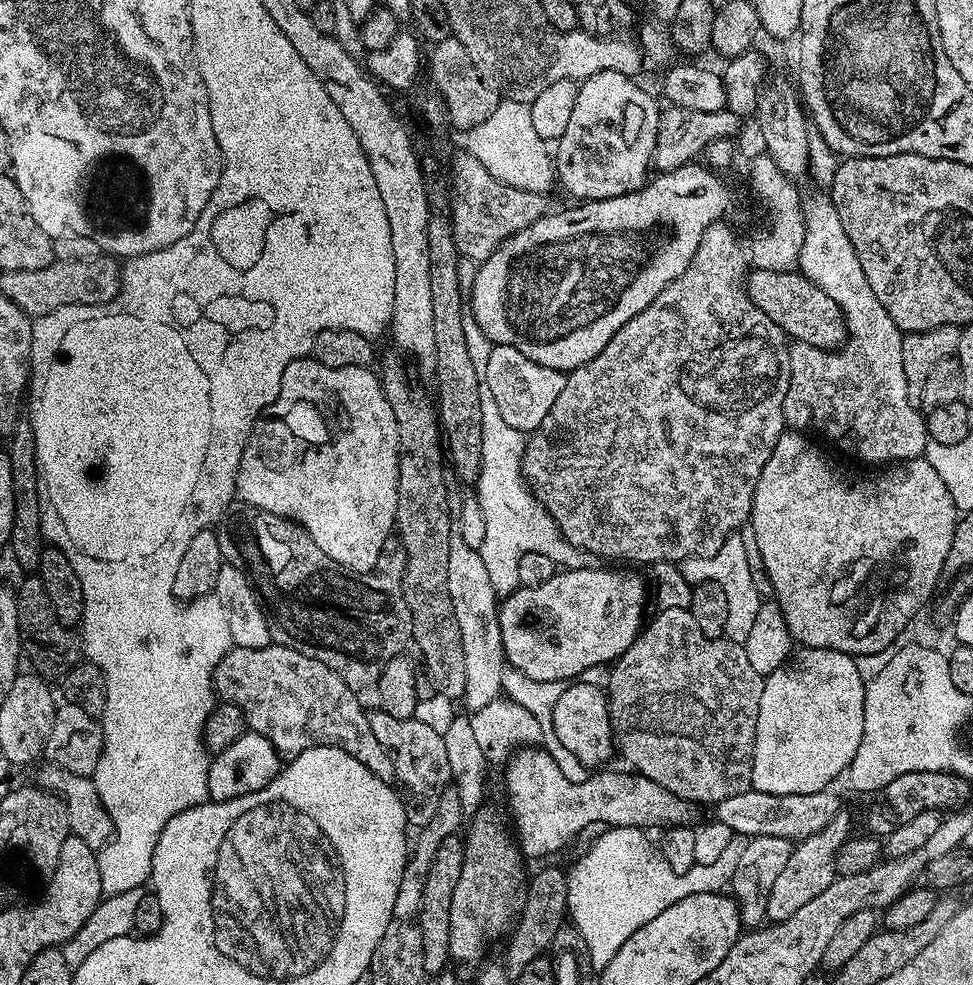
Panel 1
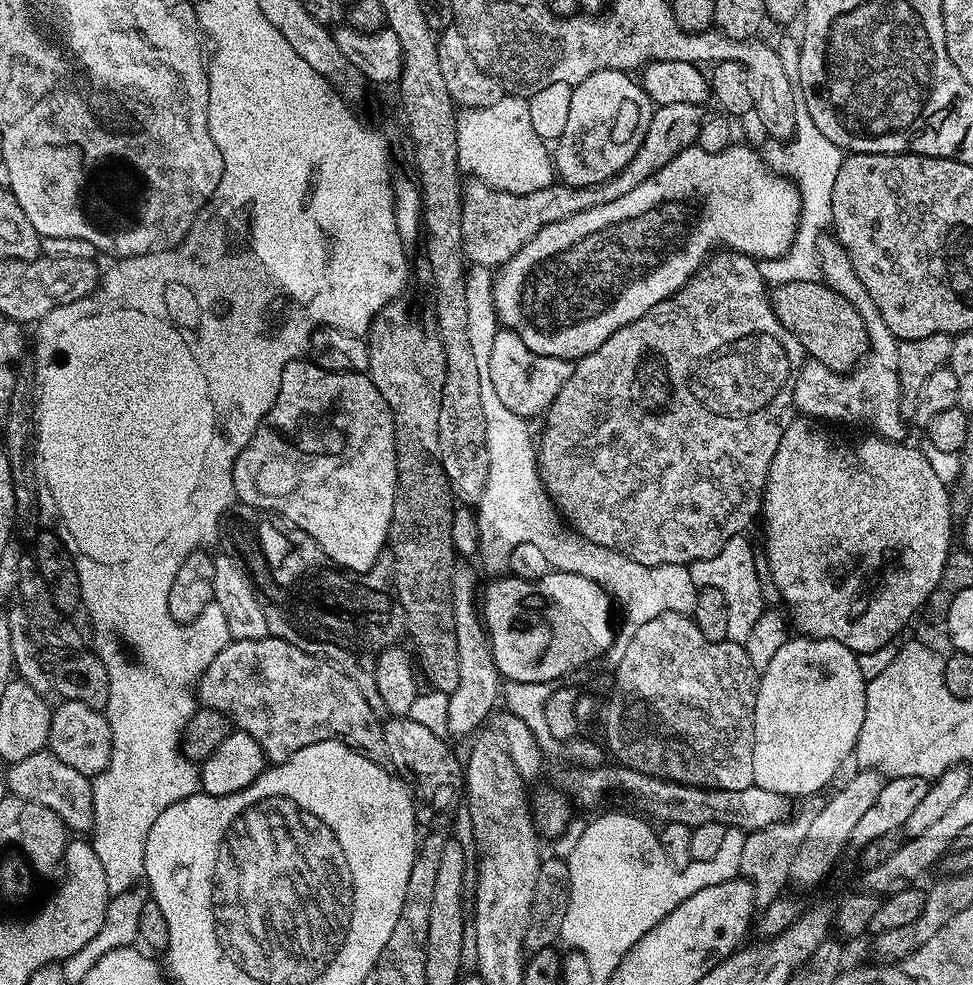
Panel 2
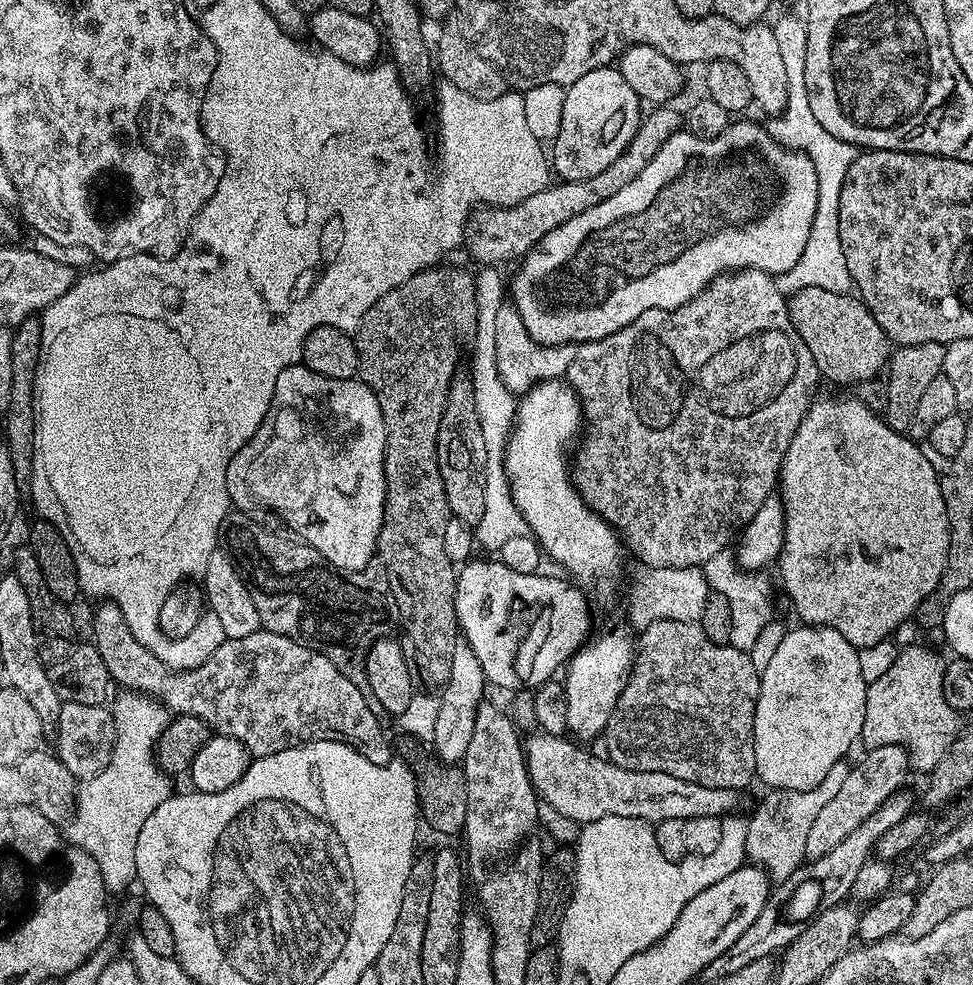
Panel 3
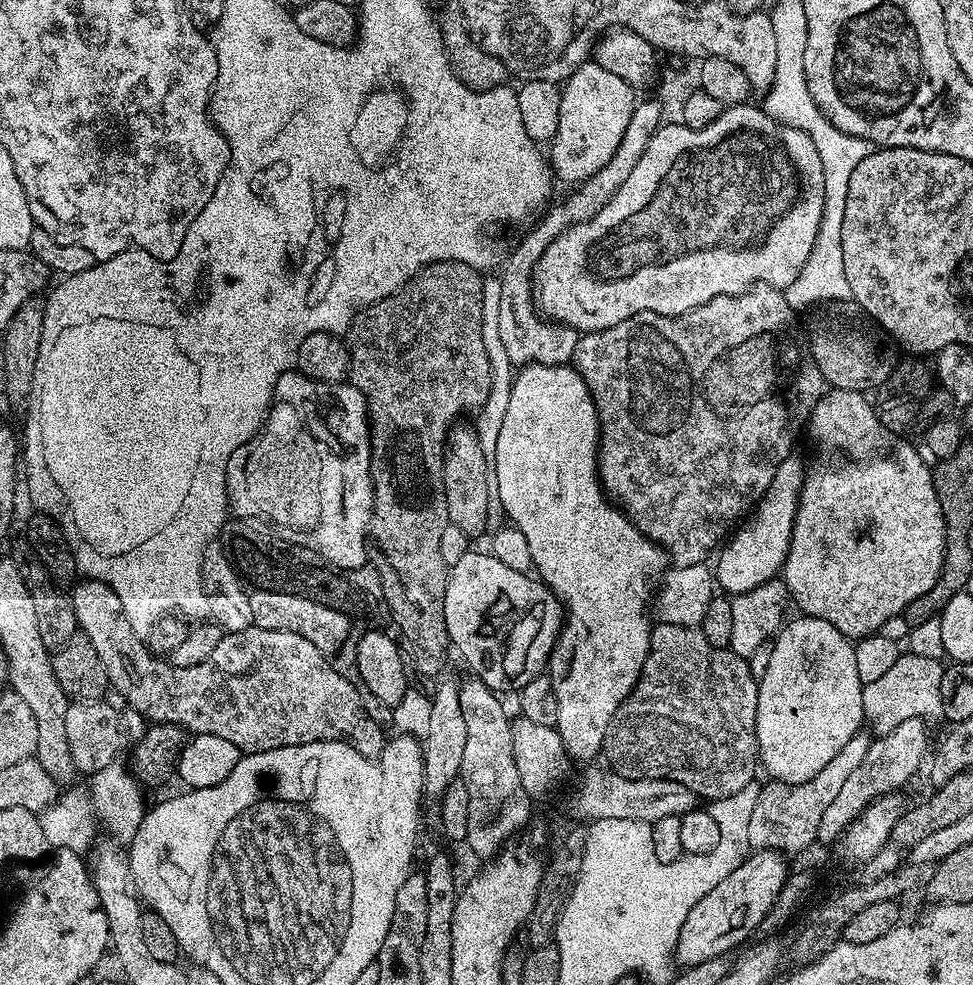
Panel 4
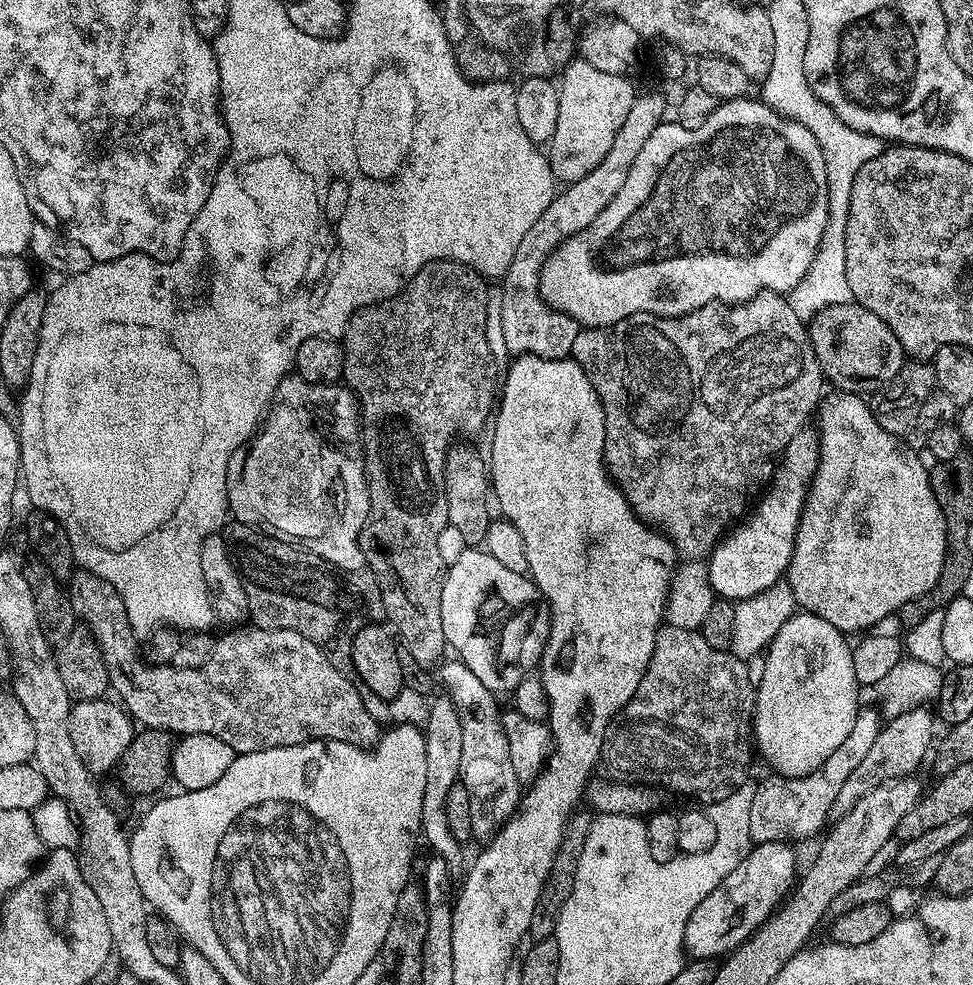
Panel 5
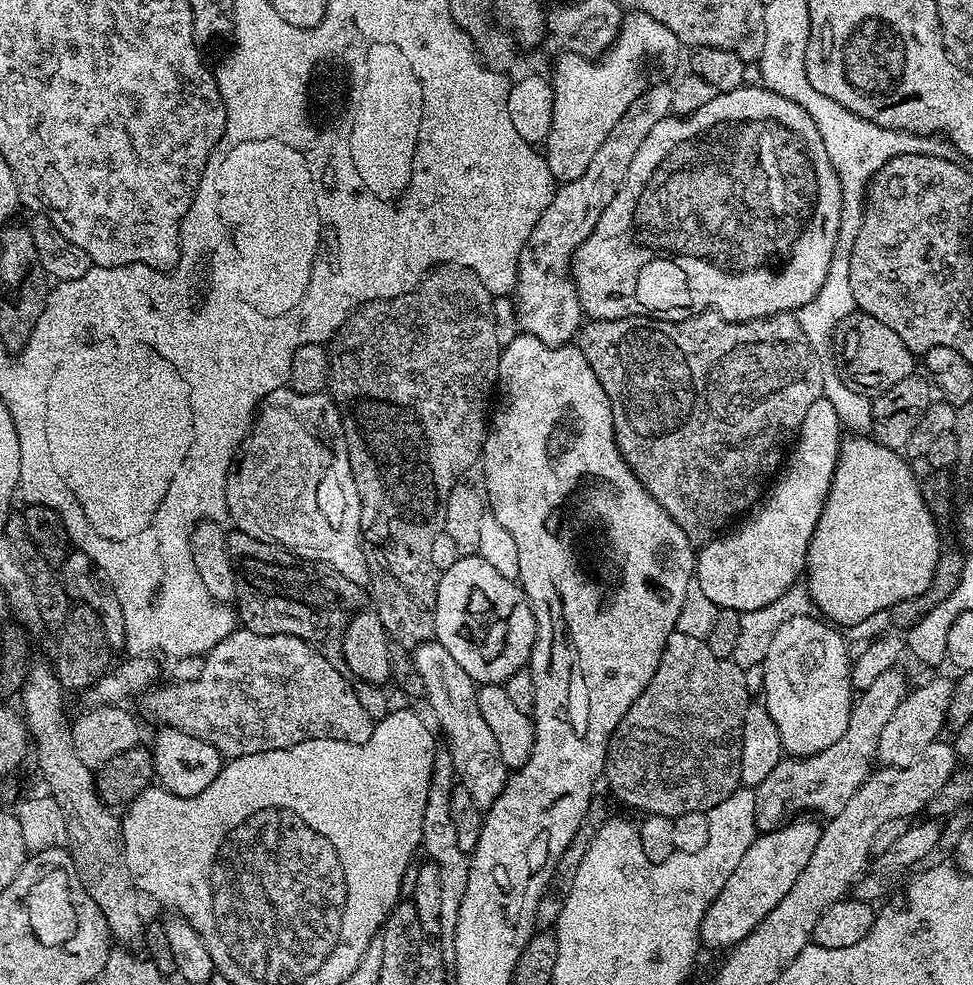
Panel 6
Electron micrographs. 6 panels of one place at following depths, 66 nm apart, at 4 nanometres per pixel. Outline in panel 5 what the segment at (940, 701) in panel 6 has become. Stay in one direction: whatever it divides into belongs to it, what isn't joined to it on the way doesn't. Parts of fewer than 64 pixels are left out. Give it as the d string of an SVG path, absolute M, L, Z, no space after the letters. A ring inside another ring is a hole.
M927 707L911 708L894 717L891 717L879 730L874 738L873 748L862 758L861 765L846 778L845 785L838 792L834 810L843 814L878 785L886 780L899 780L903 776L913 775L916 767L924 760L928 747L932 744L932 716Z

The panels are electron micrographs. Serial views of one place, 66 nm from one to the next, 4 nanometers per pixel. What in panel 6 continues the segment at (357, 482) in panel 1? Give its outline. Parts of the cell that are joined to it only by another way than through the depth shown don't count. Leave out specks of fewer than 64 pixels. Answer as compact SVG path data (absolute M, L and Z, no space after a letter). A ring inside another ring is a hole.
M290 386L274 390L274 394L266 394L266 398L260 402L260 407L256 409L256 415L253 419L248 437L240 443L239 448L235 449L232 466L236 472L232 472L230 483L228 483L228 505L232 507L231 517L236 516L236 521L239 522L240 528L245 528L247 532L252 532L252 536L261 536L264 540L273 544L279 544L280 547L286 549L287 552L293 552L294 555L301 560L316 560L318 563L324 563L326 566L333 567L334 570L342 574L342 578L350 578L350 582L354 582L361 586L369 583L366 554L363 553L363 546L360 539L360 499L358 498L358 486L354 486L354 474L350 470L350 454L348 453L346 438L344 437L344 421L341 420L340 410L336 407L335 402L332 401L331 395L325 394L324 392L319 392L318 394L302 394L301 392L295 392L295 390Z

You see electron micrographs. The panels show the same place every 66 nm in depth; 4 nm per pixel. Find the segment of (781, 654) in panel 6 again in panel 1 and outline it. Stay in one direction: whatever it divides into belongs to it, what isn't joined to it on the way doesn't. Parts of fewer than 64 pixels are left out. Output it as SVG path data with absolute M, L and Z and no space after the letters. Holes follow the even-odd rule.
M801 647L784 665L774 669L769 676L764 677L762 698L758 702L758 726L756 727L756 741L754 742L754 762L752 763L752 788L766 794L814 794L823 792L829 787L831 780L845 775L849 764L859 750L859 743L863 734L864 689L866 682L858 674L858 666L853 657L845 652L830 650L829 648Z

